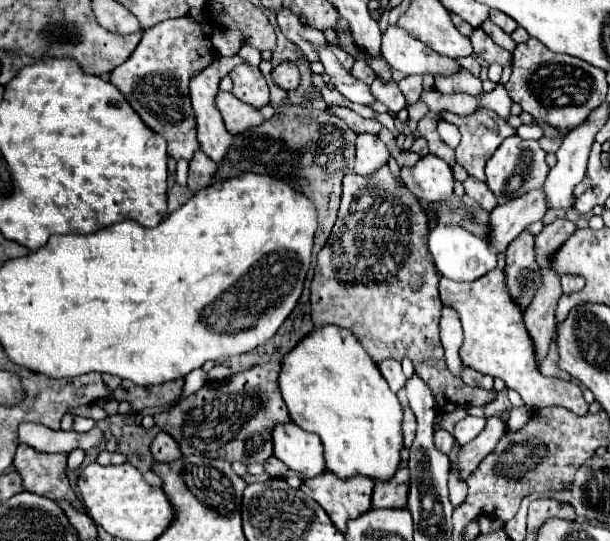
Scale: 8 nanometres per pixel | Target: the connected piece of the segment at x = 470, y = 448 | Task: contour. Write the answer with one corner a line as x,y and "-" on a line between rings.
492,416
492,418
486,420
486,428
478,434
478,438
474,438
470,444
462,446
460,456
458,456
458,460
460,460
458,468
460,468
462,480
466,480
466,476
470,476
476,470
476,466
488,454
492,454
492,450
496,448
496,444
504,436
504,432
506,432
506,422

